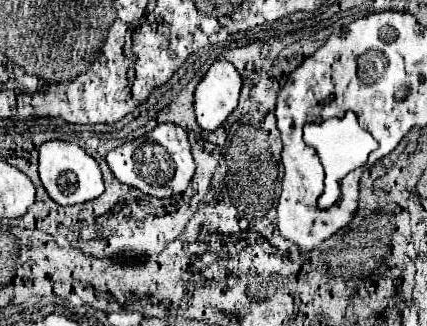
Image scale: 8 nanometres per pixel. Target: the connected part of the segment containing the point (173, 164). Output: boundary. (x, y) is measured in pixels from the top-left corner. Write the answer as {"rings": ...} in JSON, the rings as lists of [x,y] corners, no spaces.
{"rings":[[[171,123],[157,125],[151,133],[109,151],[105,161],[121,183],[153,197],[173,197],[183,193],[195,175],[195,161],[191,155],[187,131]]]}

